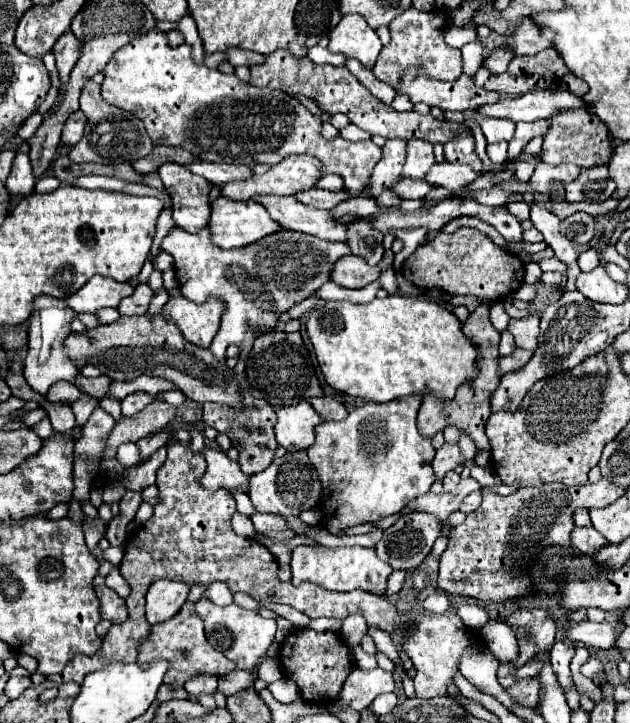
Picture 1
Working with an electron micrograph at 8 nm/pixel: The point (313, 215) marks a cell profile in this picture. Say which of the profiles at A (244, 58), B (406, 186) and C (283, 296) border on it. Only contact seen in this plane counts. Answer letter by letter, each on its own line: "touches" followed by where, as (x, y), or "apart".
A: apart
B: apart
C: touches (314, 236)

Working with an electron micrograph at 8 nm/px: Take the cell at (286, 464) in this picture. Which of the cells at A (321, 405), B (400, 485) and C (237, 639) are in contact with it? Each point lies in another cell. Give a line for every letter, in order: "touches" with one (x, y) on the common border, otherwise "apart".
A: apart
B: touches (317, 474)
C: apart

